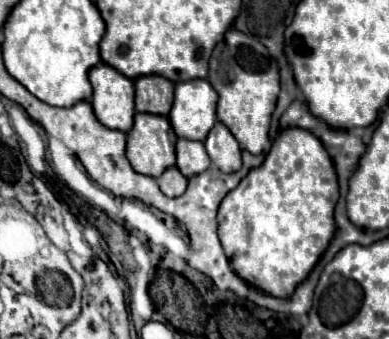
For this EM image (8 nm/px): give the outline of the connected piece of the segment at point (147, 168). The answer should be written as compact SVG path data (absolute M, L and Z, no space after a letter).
M135 114L135 126L127 132L127 160L133 170L147 176L161 176L167 168L175 166L175 142L173 142L171 124L165 116L153 114Z

